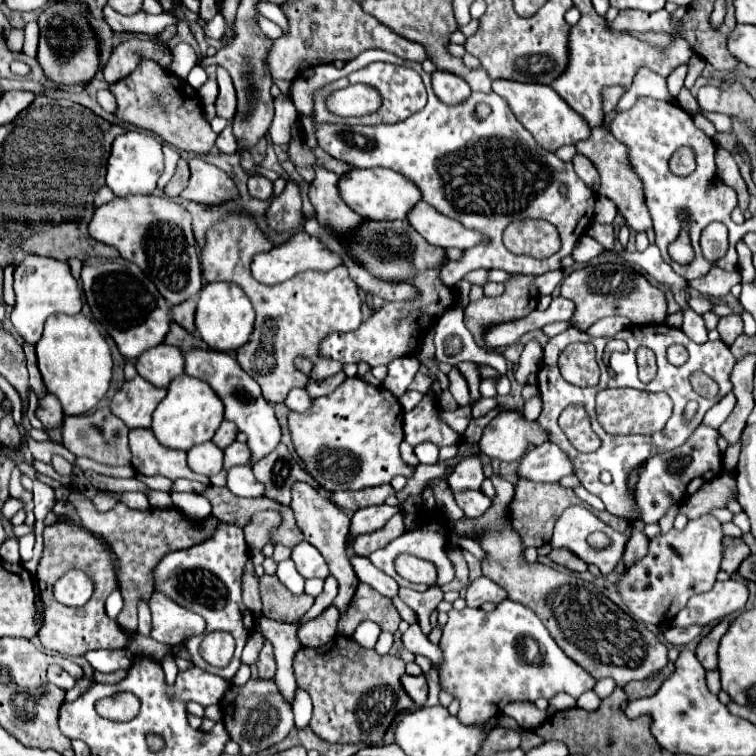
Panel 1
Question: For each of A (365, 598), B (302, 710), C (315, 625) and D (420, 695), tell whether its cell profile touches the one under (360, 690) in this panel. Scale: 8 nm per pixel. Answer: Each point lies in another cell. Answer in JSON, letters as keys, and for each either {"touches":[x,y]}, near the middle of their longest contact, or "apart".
{"A":{"touches":[343,636]},"B":{"touches":[310,699]},"C":{"touches":[319,648]},"D":{"touches":[405,691]}}

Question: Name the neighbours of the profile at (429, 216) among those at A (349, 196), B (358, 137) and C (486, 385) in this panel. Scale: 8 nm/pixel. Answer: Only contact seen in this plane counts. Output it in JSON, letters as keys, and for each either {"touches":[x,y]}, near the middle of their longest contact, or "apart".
{"A":{"touches":[411,207]},"B":{"touches":[458,221]},"C":"apart"}

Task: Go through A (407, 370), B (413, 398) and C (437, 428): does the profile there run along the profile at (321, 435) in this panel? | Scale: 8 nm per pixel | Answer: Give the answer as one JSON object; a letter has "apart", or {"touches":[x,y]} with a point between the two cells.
{"A":{"touches":[390,391]},"B":{"touches":[400,405]},"C":{"touches":[402,426]}}

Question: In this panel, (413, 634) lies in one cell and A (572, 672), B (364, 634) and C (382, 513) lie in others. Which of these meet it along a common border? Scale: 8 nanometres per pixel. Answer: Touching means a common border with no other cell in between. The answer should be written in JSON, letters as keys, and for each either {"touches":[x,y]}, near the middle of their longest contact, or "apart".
{"A":{"touches":[440,653]},"B":"apart","C":"apart"}

